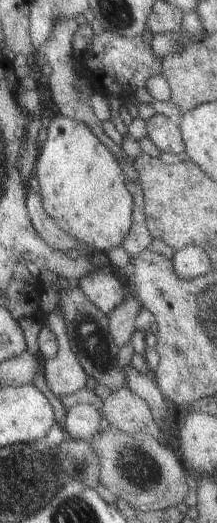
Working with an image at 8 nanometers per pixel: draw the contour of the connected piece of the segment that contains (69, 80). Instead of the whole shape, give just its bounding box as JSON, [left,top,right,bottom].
[35,18,125,159]

